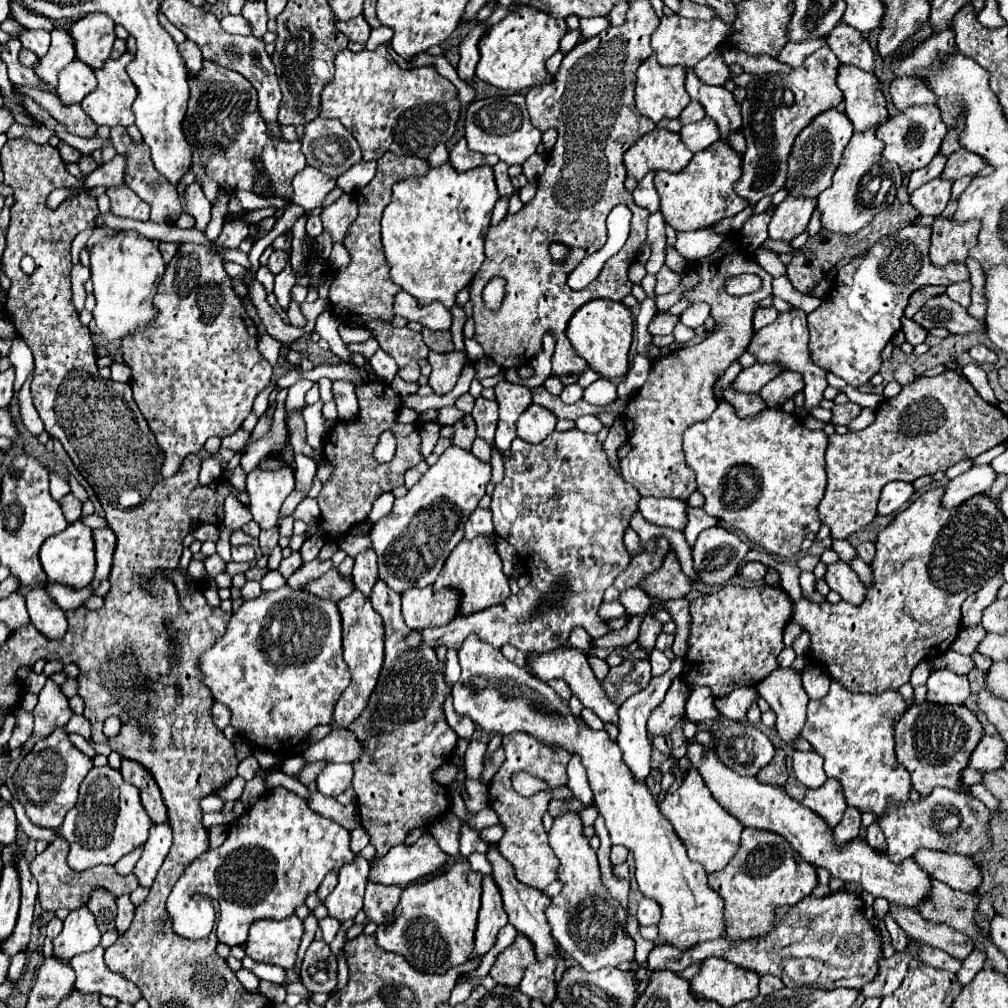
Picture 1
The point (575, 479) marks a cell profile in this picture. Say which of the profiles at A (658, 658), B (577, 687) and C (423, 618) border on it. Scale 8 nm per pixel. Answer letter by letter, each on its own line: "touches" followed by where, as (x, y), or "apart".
A: apart
B: touches (547, 651)
C: touches (438, 626)

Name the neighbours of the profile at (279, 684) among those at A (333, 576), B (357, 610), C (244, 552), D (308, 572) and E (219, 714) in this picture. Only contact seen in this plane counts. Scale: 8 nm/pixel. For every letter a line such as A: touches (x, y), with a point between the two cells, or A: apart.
A: touches (319, 596)
B: touches (343, 659)
C: apart
D: touches (294, 588)
E: touches (226, 707)

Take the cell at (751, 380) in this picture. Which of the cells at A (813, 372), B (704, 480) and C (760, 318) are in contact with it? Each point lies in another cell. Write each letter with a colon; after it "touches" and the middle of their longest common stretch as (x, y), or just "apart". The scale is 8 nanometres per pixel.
A: touches (771, 363)
B: apart
C: apart

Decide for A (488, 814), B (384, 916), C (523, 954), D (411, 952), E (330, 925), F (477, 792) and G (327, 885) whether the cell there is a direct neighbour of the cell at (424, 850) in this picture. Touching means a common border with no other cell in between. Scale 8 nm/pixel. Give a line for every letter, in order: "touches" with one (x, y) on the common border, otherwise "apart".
A: apart
B: touches (385, 884)
C: apart
D: touches (412, 882)
E: apart
F: apart
G: apart

